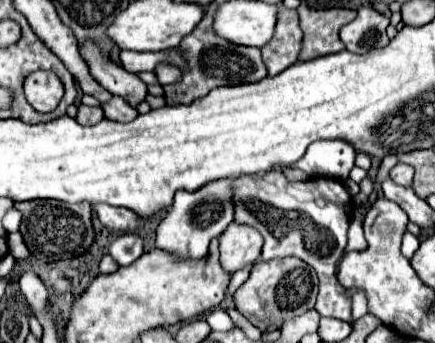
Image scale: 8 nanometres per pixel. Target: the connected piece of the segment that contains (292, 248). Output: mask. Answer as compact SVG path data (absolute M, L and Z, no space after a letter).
M271 170L265 174L239 176L233 184L233 200L235 200L235 222L257 228L265 238L261 260L295 256L307 262L319 276L319 294L317 294L317 304L315 304L315 310L319 312L319 316L339 318L339 320L353 324L351 298L345 296L347 290L339 286L335 278L335 262L341 258L347 246L347 228L349 228L349 218L351 218L351 196L345 184L339 180L331 180L331 178L309 178L305 182L289 182L279 170Z

